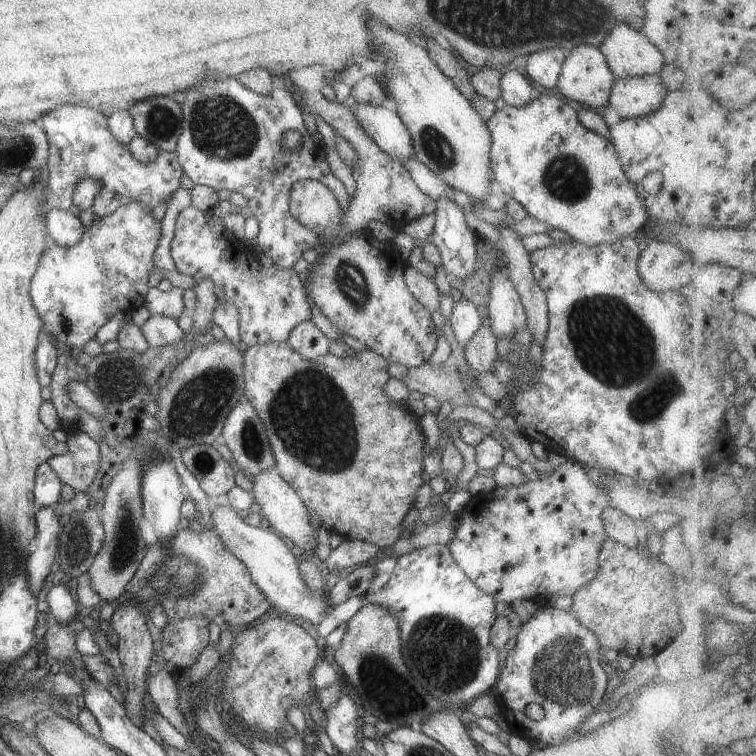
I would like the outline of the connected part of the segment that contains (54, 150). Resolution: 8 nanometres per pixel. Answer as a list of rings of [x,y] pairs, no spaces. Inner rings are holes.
[[[61,105],[47,111],[40,119],[48,144],[44,165],[49,178],[44,200],[40,203],[44,214],[49,209],[71,210],[75,183],[86,178],[92,178],[99,184],[90,206],[93,216],[99,218],[130,202],[141,203],[151,210],[158,204],[167,206],[171,195],[179,188],[182,168],[175,151],[159,151],[157,158],[147,164],[135,160],[128,151],[128,145],[112,137],[106,117],[95,109],[81,105]]]

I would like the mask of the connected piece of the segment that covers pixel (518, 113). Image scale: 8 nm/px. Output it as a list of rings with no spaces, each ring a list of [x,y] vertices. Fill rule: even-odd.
[[[559,94],[533,97],[526,105],[504,105],[487,120],[490,144],[491,178],[498,182],[507,198],[513,198],[523,206],[527,215],[545,222],[550,228],[566,232],[571,240],[584,245],[611,244],[627,235],[639,235],[649,216],[641,204],[634,186],[627,180],[614,146],[609,140],[588,131],[576,117],[575,105]]]

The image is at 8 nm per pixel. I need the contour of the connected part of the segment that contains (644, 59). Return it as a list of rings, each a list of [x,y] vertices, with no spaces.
[[[617,23],[600,42],[598,49],[614,78],[640,77],[658,73],[665,64],[659,49],[642,31]]]

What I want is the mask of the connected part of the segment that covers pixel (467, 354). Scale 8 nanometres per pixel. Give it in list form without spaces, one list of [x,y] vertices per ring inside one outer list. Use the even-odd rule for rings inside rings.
[[[479,325],[464,344],[464,359],[471,370],[488,371],[497,359],[495,338],[489,326]]]

